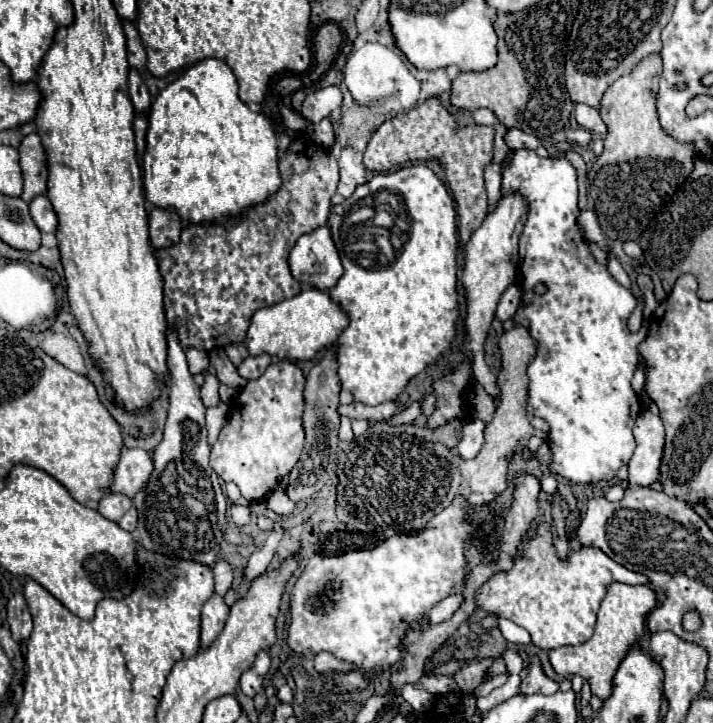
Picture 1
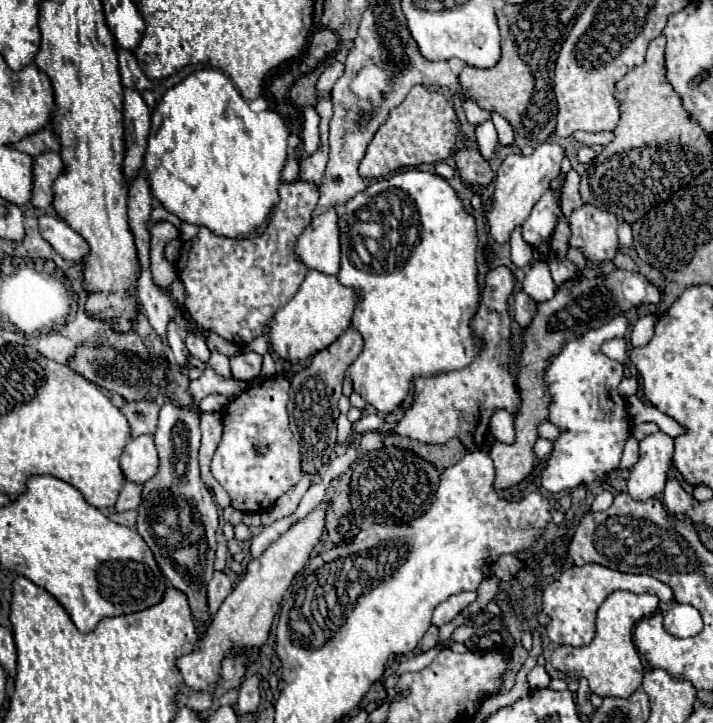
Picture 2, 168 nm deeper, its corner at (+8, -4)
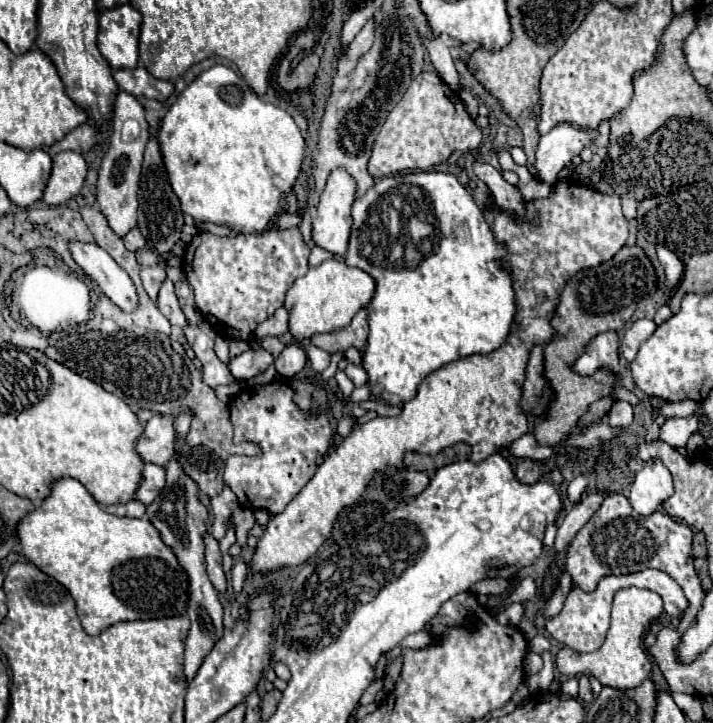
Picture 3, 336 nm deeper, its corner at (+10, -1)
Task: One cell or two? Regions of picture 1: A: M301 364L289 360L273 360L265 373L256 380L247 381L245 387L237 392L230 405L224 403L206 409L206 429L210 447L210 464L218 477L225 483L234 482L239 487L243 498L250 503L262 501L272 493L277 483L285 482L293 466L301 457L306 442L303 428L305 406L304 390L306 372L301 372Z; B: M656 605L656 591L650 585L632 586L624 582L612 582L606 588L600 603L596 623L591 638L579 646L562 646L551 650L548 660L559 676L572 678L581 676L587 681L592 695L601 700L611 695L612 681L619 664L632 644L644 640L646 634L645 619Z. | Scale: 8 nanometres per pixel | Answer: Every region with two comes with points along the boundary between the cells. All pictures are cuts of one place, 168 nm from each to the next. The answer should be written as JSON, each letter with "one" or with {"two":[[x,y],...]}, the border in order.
{"A":{"two":[[229,406],[227,420],[211,444]]},"B":"one"}

